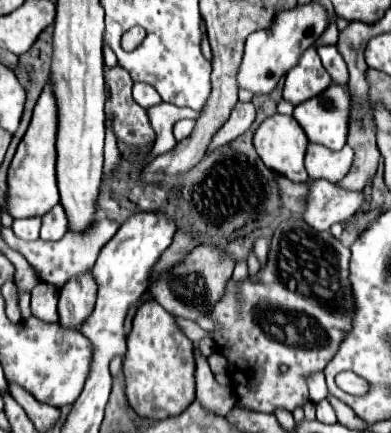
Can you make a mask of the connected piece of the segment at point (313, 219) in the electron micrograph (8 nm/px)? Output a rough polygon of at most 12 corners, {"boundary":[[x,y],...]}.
{"boundary":[[309,181],[303,219],[315,231],[343,223],[365,203],[363,191]]}

